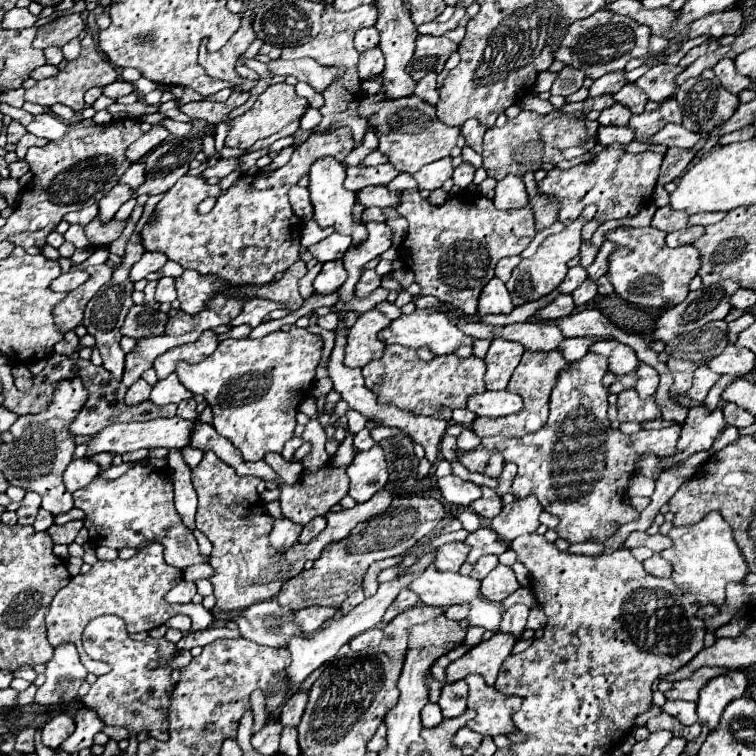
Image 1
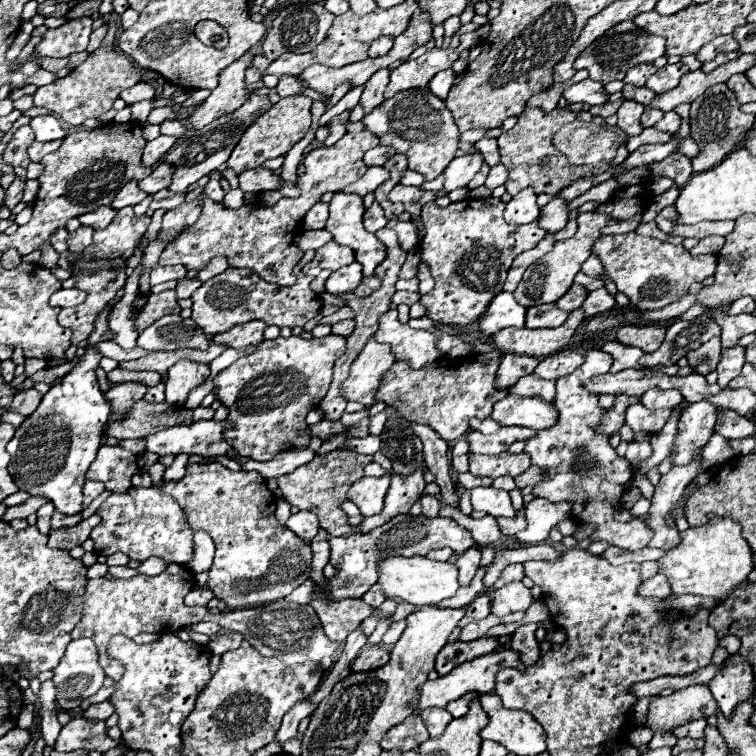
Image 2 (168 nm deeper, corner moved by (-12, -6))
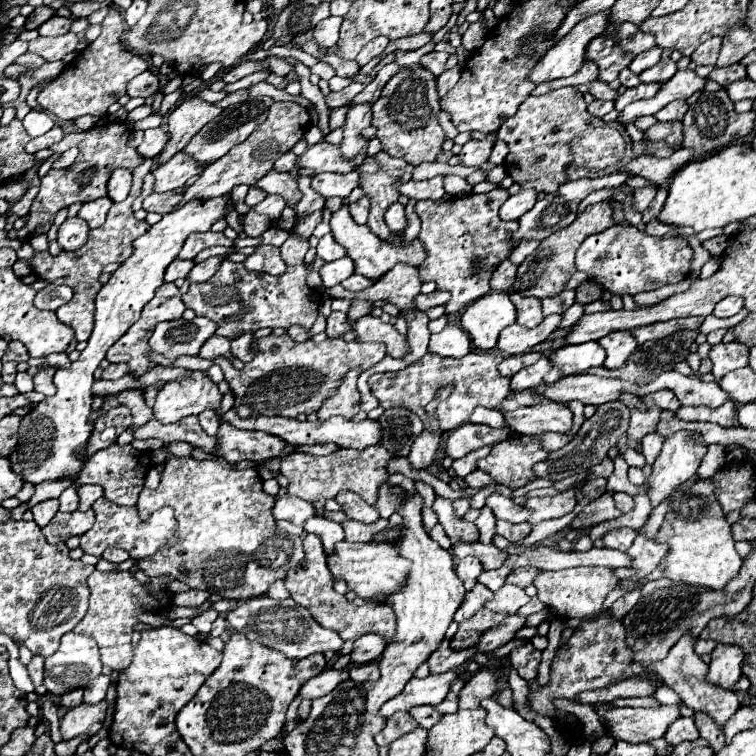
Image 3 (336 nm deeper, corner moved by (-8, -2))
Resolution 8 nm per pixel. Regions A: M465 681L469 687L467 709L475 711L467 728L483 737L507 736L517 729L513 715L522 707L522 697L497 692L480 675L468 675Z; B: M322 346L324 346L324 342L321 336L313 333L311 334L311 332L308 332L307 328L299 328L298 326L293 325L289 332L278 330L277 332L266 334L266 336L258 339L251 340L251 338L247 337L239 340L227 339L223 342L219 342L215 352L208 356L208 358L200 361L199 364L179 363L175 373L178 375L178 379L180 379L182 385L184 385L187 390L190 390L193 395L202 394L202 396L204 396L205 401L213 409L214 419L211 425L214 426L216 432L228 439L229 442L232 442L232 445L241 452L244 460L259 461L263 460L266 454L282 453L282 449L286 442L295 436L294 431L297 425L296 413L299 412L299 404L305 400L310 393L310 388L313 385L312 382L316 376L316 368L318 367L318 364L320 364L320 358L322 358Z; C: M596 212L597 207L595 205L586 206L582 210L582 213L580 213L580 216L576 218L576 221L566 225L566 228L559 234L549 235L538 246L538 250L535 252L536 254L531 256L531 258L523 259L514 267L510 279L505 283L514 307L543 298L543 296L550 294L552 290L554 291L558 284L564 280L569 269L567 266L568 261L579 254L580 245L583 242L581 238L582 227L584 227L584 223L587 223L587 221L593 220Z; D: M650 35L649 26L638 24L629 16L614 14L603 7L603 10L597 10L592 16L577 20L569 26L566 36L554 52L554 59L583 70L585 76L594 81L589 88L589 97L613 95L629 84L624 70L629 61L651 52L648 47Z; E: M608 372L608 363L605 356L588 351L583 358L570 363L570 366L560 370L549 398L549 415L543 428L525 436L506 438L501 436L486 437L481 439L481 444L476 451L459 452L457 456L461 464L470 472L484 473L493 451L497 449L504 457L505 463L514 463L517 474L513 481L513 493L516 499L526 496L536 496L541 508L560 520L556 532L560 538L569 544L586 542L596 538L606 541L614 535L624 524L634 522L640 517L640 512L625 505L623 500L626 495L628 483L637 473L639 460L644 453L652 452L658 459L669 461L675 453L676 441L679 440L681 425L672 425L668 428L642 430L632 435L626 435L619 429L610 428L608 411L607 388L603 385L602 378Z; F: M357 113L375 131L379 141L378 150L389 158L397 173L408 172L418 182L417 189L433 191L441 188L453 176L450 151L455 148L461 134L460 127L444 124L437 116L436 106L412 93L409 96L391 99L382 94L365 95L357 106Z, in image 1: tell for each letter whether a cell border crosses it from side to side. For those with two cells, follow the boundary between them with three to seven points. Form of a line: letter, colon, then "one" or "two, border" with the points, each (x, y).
A: one
B: one
C: one
D: two, border (623, 70), (608, 71), (593, 80)
E: one
F: two, border (449, 156), (431, 161), (412, 174)

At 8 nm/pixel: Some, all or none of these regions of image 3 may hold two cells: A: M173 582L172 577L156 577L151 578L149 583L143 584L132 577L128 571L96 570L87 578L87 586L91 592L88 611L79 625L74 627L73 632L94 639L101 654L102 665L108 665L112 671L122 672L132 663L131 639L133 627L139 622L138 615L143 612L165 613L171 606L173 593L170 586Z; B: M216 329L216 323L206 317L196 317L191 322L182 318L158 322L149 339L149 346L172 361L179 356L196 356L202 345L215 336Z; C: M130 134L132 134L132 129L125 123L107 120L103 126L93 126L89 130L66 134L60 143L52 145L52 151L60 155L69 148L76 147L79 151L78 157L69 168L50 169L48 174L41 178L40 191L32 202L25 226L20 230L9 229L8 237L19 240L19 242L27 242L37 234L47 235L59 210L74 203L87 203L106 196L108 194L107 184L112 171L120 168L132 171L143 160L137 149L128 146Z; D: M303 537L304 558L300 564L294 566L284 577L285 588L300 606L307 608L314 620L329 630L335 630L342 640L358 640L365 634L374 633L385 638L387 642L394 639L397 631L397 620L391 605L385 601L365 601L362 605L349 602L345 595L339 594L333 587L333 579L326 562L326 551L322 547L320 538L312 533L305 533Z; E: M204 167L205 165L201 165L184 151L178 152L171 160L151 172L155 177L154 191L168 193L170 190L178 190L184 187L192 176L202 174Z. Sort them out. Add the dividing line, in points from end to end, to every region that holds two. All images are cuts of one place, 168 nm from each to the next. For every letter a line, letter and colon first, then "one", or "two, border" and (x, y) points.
A: one
B: one
C: one
D: one
E: one

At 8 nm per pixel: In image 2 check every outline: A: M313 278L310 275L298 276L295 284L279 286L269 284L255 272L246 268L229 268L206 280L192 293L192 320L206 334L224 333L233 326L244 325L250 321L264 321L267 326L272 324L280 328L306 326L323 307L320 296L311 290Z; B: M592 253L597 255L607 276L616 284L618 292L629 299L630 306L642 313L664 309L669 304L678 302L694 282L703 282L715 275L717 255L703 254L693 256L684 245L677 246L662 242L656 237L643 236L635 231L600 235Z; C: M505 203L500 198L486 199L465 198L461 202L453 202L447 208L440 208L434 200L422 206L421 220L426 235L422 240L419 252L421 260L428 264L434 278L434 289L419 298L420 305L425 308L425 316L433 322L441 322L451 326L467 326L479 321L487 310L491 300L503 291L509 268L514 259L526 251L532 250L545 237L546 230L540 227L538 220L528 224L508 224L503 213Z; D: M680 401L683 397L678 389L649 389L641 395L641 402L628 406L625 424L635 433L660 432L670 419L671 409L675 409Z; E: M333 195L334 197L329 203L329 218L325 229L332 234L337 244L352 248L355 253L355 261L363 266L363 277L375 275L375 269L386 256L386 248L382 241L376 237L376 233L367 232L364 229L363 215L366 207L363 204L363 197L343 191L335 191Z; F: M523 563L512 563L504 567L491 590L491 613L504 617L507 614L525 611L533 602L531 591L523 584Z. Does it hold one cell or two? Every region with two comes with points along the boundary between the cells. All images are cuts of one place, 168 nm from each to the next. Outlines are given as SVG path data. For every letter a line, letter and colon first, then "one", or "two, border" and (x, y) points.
A: one
B: one
C: one
D: two, border (640, 403), (650, 409), (670, 409)
E: one
F: two, border (520, 581), (510, 581), (493, 589)

